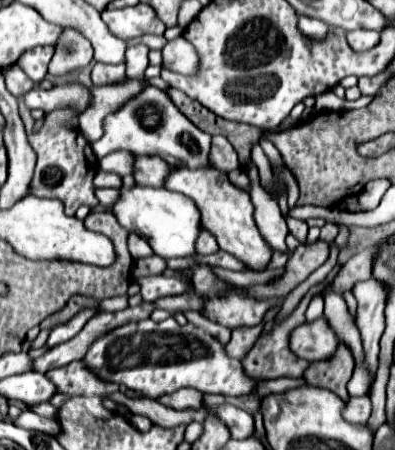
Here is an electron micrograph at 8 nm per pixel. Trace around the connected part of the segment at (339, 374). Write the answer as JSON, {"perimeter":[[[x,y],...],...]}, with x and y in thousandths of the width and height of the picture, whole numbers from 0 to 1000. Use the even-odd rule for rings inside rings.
{"perimeter":[[[858,758],[858,780],[848,780],[848,789],[838,789],[838,798],[782,807],[777,829],[767,838],[777,842],[782,856],[833,864],[848,878],[858,878],[868,891],[878,891],[884,873],[878,873],[873,856],[889,842],[894,820],[899,820],[899,802],[894,802],[889,776]]]}

